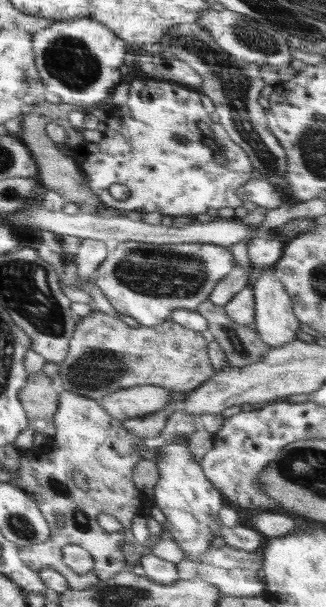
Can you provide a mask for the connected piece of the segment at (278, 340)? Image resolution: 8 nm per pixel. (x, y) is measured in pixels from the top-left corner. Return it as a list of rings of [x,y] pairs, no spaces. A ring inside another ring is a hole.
[[[272,269],[253,274],[251,289],[255,298],[254,329],[271,349],[296,341],[300,321],[294,315],[292,301]]]

